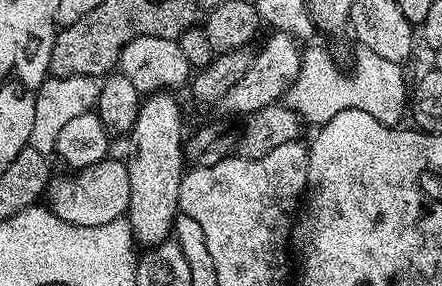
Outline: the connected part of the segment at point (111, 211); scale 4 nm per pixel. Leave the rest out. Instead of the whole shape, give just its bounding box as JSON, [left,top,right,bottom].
[48,157,131,227]

